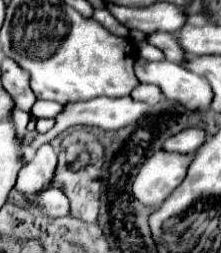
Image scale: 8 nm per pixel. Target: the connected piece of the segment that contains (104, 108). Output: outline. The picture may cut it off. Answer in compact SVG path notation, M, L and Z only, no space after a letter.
M96 97L84 103L70 103L56 117L56 125L48 133L38 134L30 143L33 154L44 143L48 143L60 135L64 129L72 125L88 125L100 127L104 131L120 131L130 123L136 123L142 115L146 115L148 105L134 101L132 97Z

